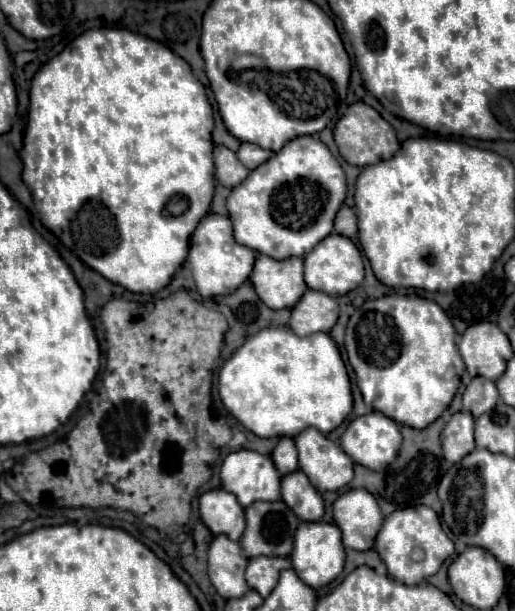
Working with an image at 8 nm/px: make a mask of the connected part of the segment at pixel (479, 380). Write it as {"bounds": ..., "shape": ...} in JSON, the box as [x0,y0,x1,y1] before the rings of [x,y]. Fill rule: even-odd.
{"bounds":[463,377,499,417],"shape":[[[473,377],[463,393],[463,409],[469,411],[473,417],[483,415],[485,411],[493,409],[499,399],[495,381],[485,377]]]}

